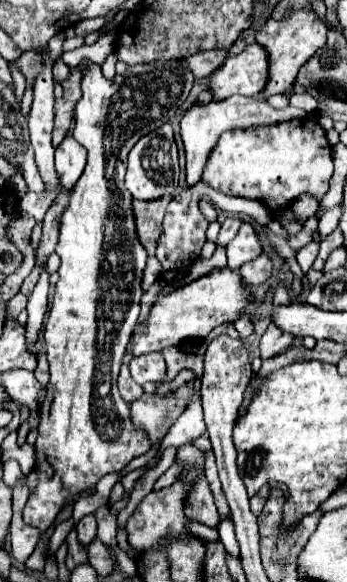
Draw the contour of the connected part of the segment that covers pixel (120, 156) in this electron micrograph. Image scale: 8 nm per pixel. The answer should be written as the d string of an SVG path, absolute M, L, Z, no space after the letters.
M174 59L131 66L124 76L132 77L116 75L116 79L108 81L104 79L100 67L90 63L82 79L82 99L76 105L74 139L88 151L88 163L82 177L72 187L70 201L60 215L58 225L58 243L54 251L62 261L58 269L60 281L56 283L52 309L44 327L46 355L50 363L50 383L46 385L46 395L50 397L38 409L40 427L34 441L34 469L38 473L38 483L22 511L24 523L40 529L40 535L44 535L50 525L54 525L58 513L68 501L72 501L72 497L84 491L94 491L96 483L104 475L124 469L132 459L148 453L152 447L146 433L132 425L130 405L120 397L116 385L122 357L128 349L140 315L142 277L146 267L146 249L138 241L132 197L124 185L124 171L126 157L134 143L146 133L152 133L154 129L168 123L182 107L194 85L194 75L184 67L182 59Z

